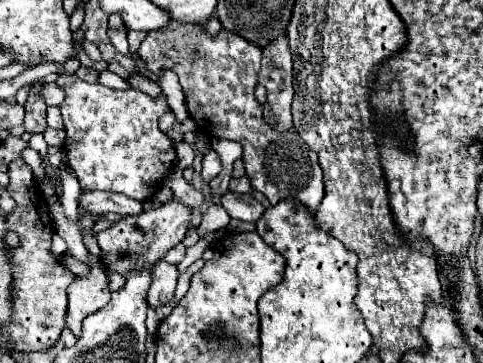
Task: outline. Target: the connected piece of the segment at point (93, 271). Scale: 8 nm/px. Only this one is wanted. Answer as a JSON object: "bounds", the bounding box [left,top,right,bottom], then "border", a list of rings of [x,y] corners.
{"bounds":[67,256,111,336],"border":[[[95,256],[89,258],[87,268],[87,274],[75,276],[71,286],[67,288],[67,328],[75,336],[79,336],[83,318],[91,312],[101,310],[111,298],[111,292],[107,288],[109,272],[99,266],[99,260]]]}

